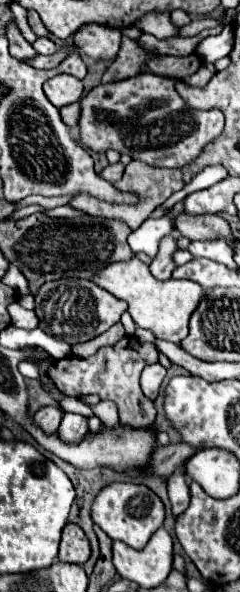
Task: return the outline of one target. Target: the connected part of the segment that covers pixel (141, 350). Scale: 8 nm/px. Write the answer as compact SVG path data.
M124 337L112 347L102 347L96 355L92 357L64 357L56 361L50 369L50 377L58 385L60 391L66 395L82 395L82 393L96 393L102 401L110 399L118 405L118 413L132 413L122 419L124 425L130 427L148 427L154 421L154 403L142 393L138 385L138 377L142 369L150 363L158 361L158 351L154 343L140 343L136 337Z

